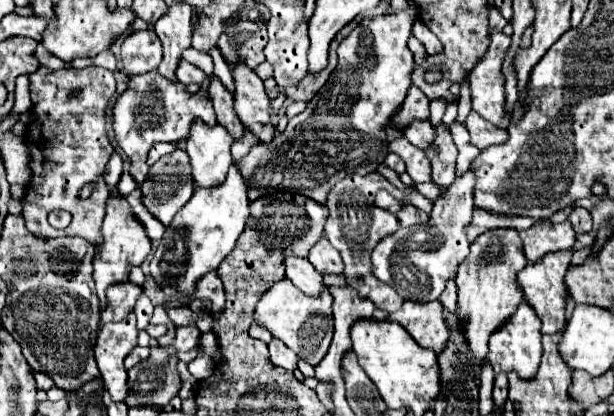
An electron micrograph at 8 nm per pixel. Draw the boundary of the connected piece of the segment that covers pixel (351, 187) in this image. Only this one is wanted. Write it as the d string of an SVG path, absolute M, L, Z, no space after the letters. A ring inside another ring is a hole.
M372 172L368 176L358 176L358 174L348 176L340 184L336 184L336 188L330 192L326 206L330 210L330 216L328 216L326 226L324 226L324 236L340 252L340 256L344 260L346 282L352 288L356 288L356 292L360 296L368 298L376 308L386 310L386 312L396 312L404 300L394 292L394 288L376 280L376 276L372 274L370 252L376 248L376 244L378 244L378 240L382 240L382 236L390 236L402 226L408 228L414 224L426 224L428 214L418 210L416 206L404 202L404 192L398 190L396 186L392 186L380 172ZM382 188L386 188L398 202L402 202L402 208L398 210L398 214L390 214L374 204L374 196Z

